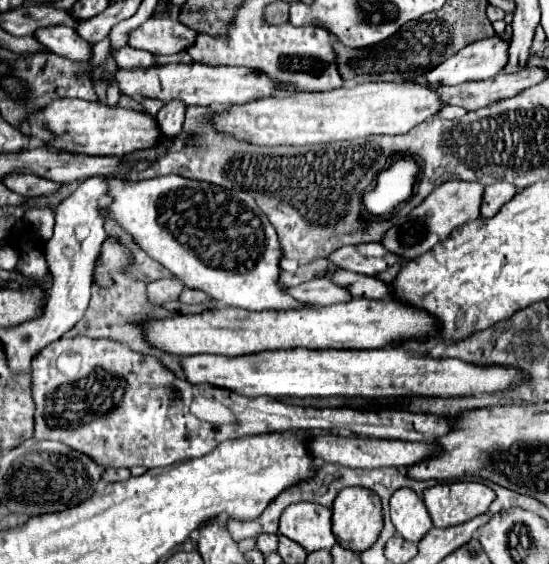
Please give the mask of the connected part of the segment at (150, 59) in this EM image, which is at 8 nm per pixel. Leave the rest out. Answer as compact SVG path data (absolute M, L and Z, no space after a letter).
M129 46L117 50L113 56L115 56L119 68L151 68L151 66L157 66L157 60L151 52L129 48Z

